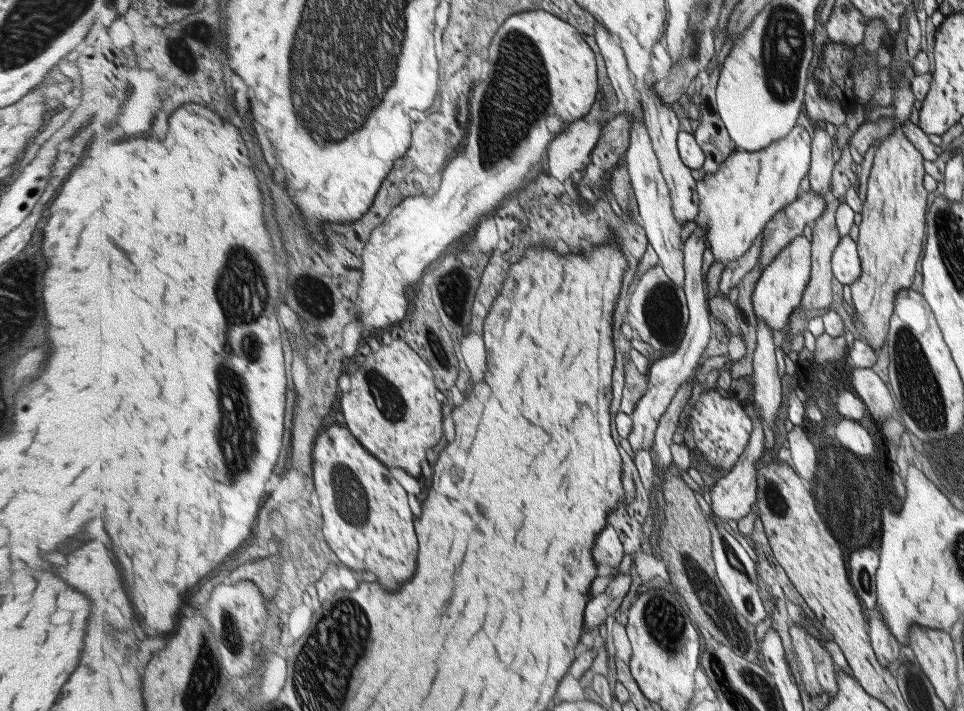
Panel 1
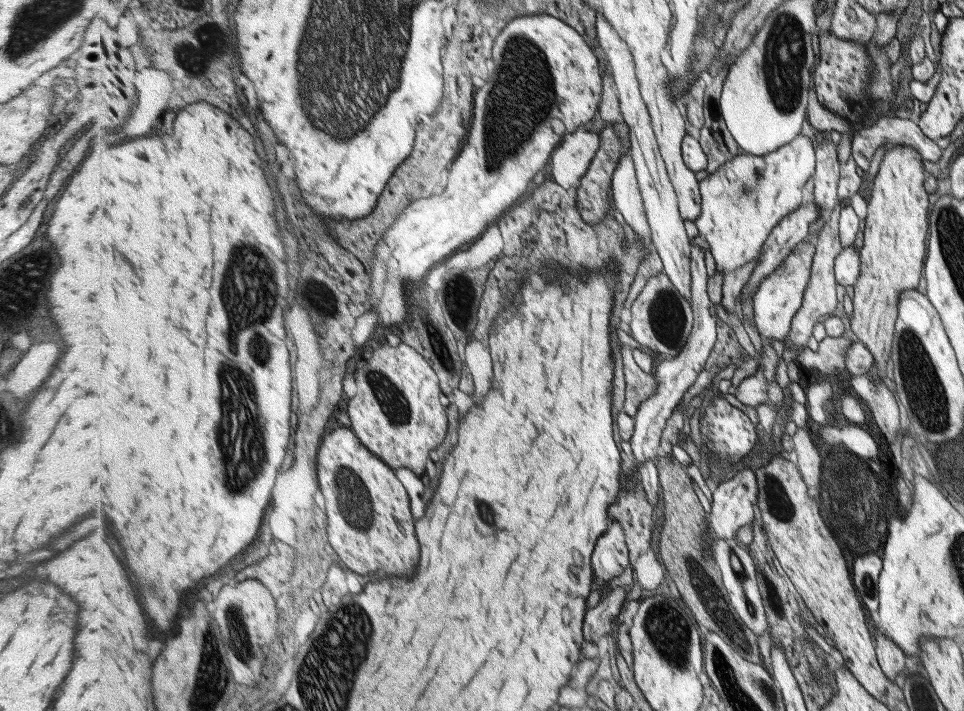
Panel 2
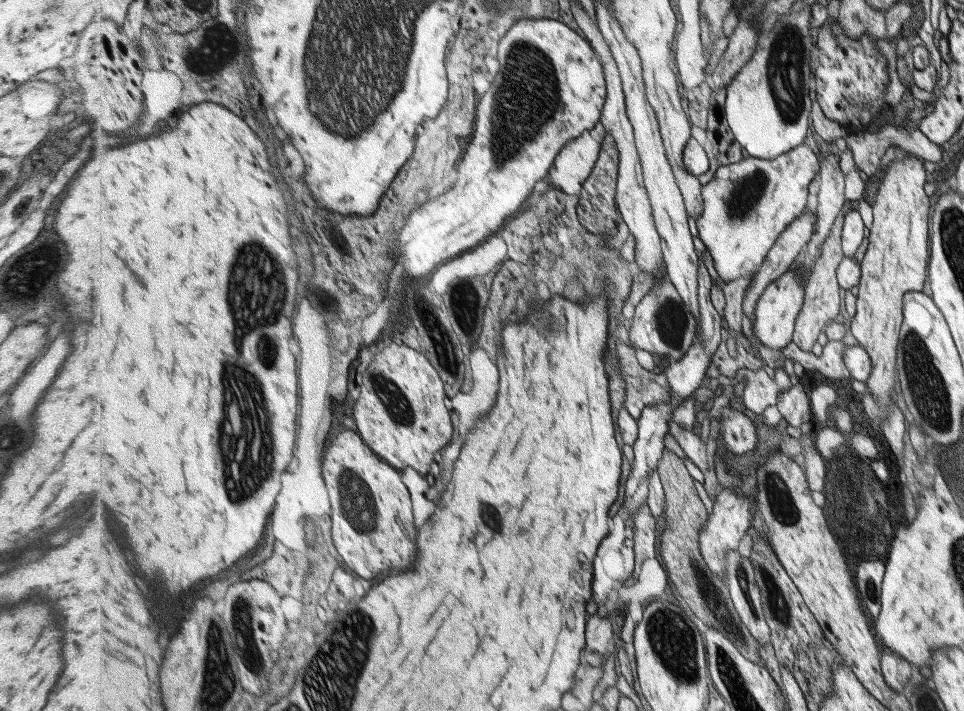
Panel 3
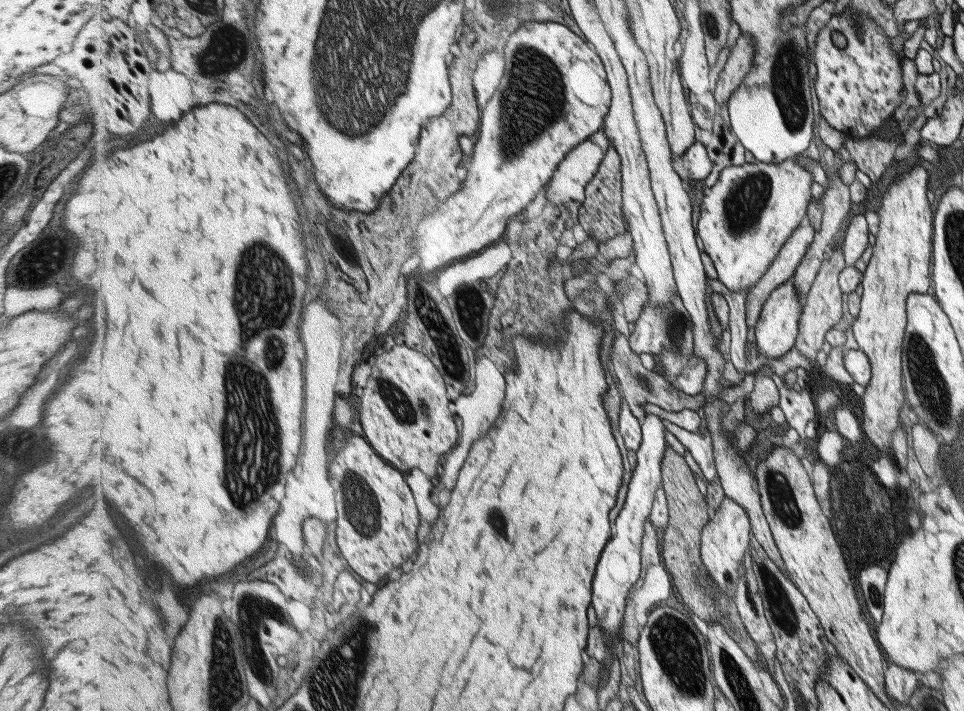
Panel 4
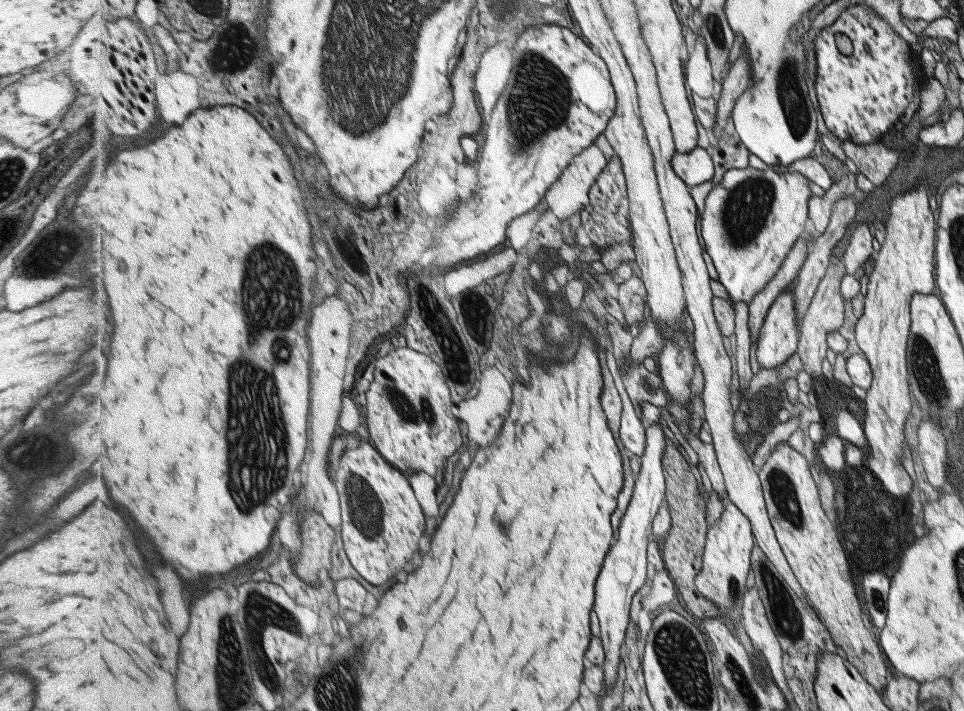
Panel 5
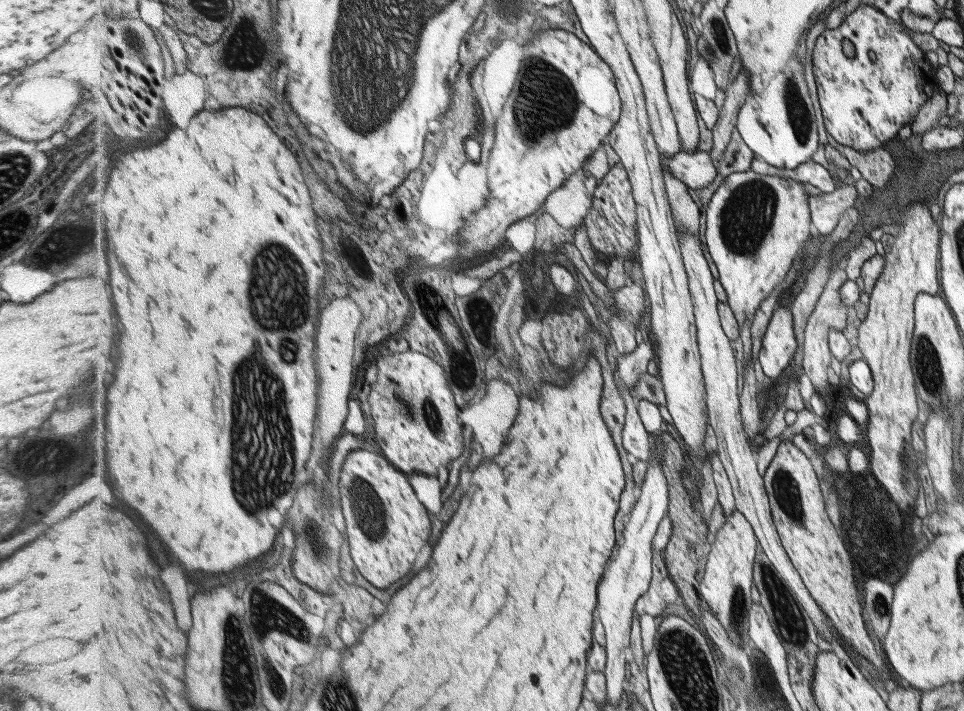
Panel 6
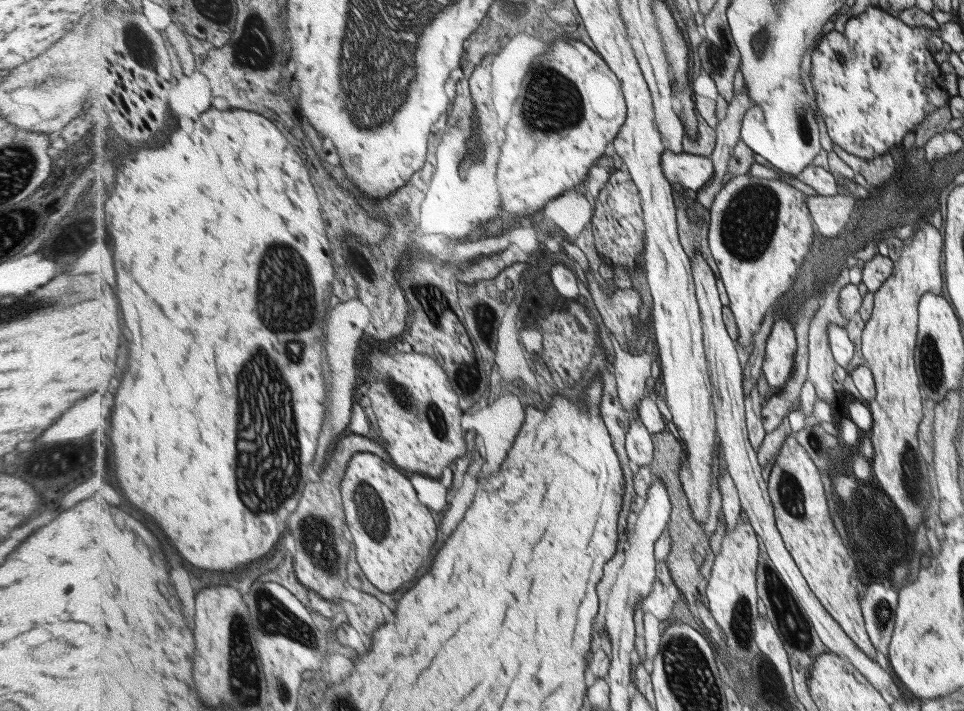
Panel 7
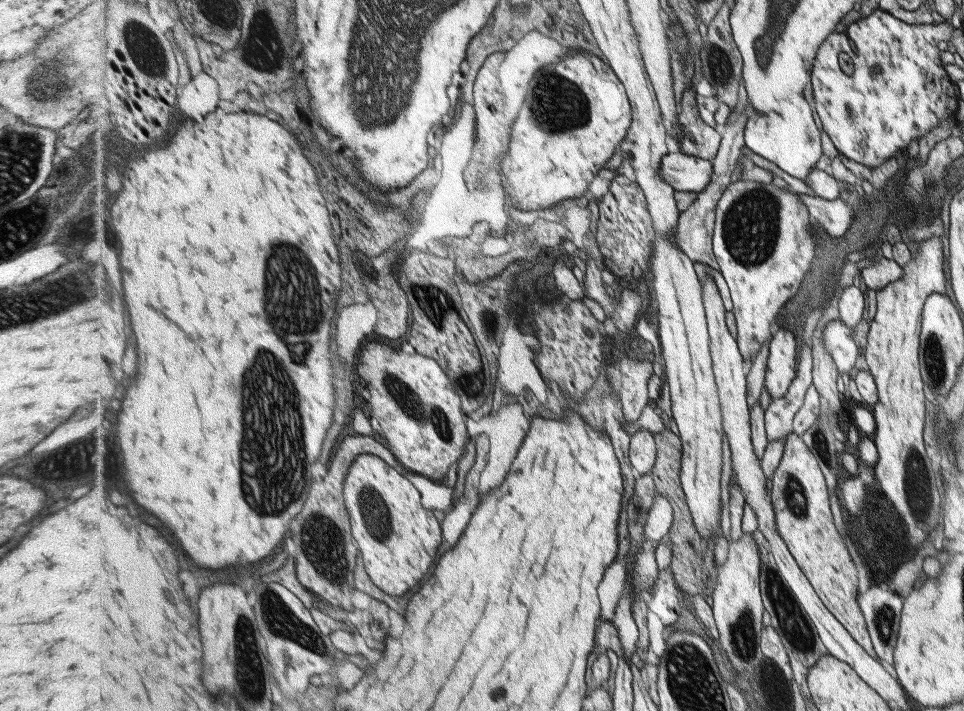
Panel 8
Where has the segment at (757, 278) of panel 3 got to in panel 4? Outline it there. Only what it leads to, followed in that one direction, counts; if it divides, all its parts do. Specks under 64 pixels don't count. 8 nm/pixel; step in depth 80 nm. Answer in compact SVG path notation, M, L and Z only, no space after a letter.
M808 223L798 226L791 236L783 243L781 250L759 278L759 282L748 293L746 304L748 325L756 330L759 322L761 307L772 290L783 284L794 273L795 267L803 258L809 244L811 244L814 228Z

